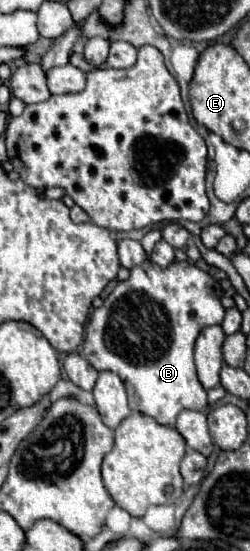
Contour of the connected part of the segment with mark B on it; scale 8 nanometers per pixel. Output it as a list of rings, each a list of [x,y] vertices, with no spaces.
[[[145,260],[141,266],[135,266],[131,270],[131,276],[127,280],[117,282],[117,286],[105,298],[103,306],[93,310],[85,330],[83,356],[93,368],[119,374],[127,388],[131,410],[147,414],[163,426],[175,426],[175,418],[181,410],[207,408],[207,392],[199,384],[193,364],[193,346],[203,328],[223,322],[225,308],[221,306],[219,294],[223,296],[221,284],[207,272],[199,270],[191,260],[173,262],[167,268]]]

